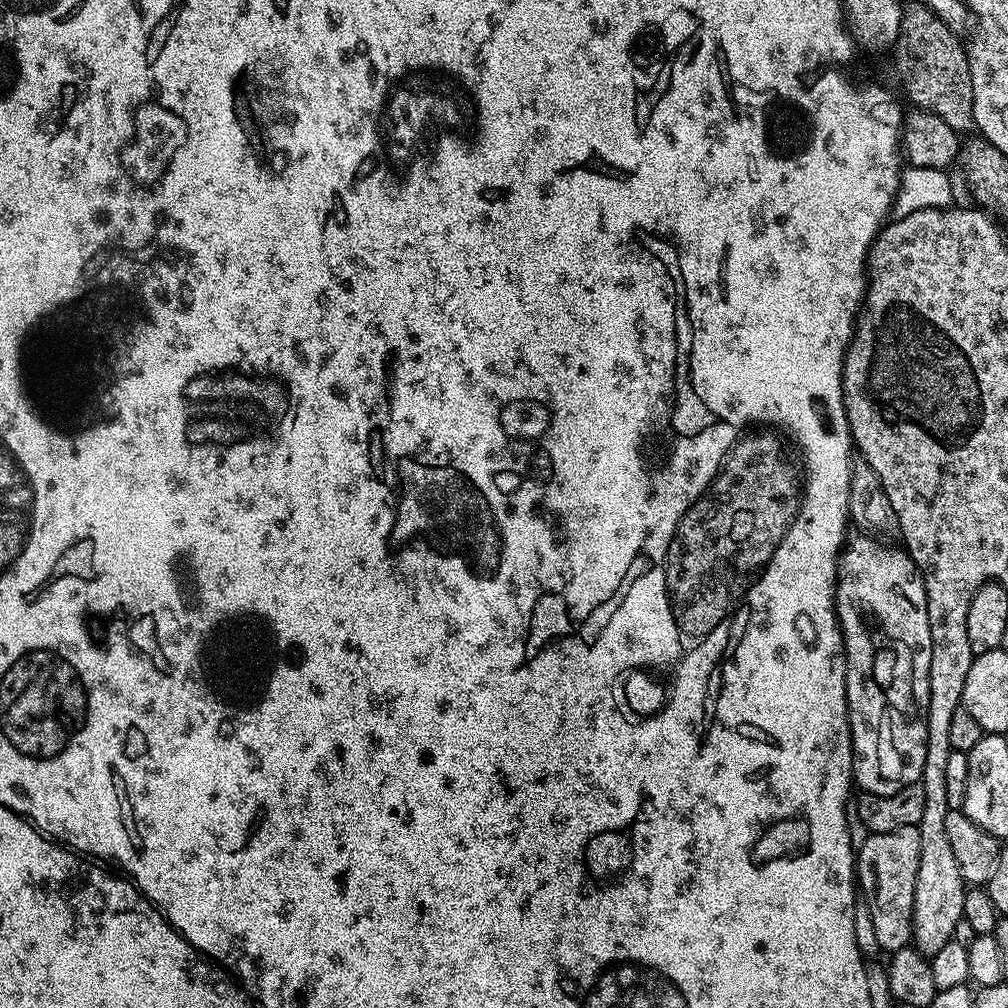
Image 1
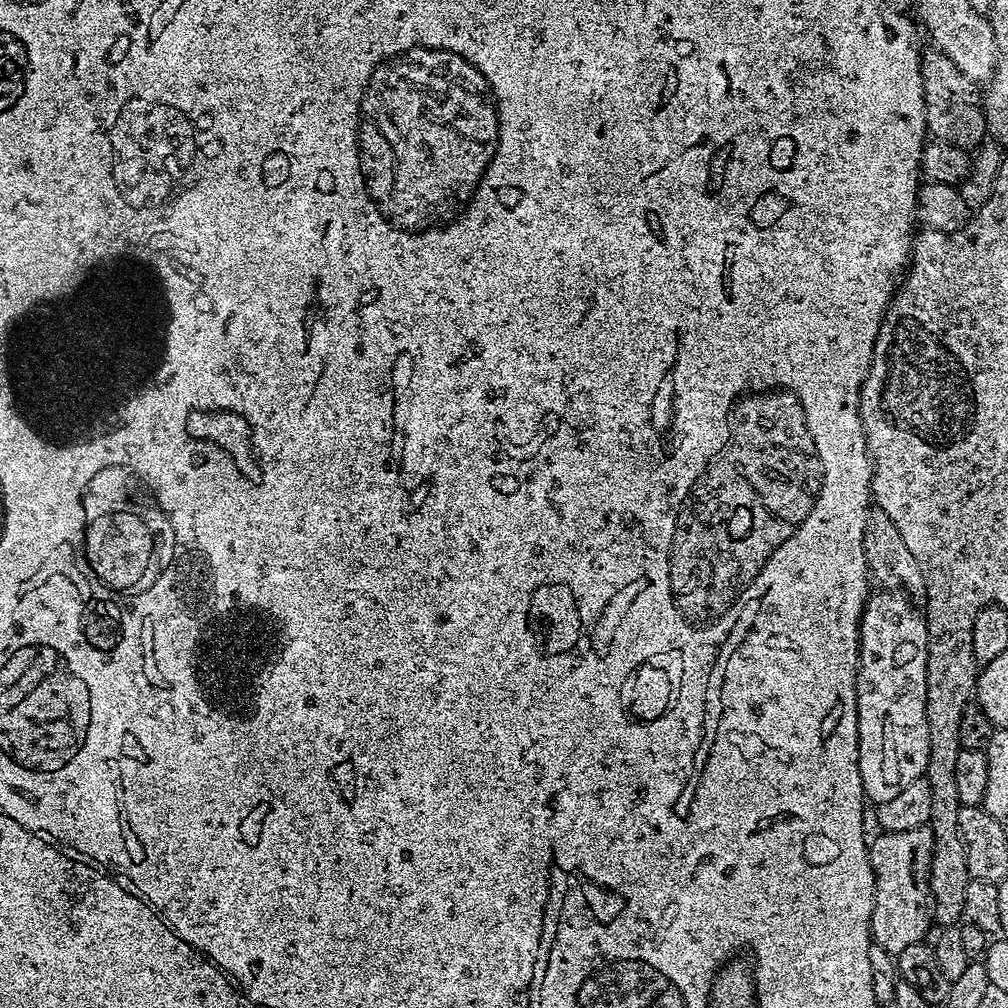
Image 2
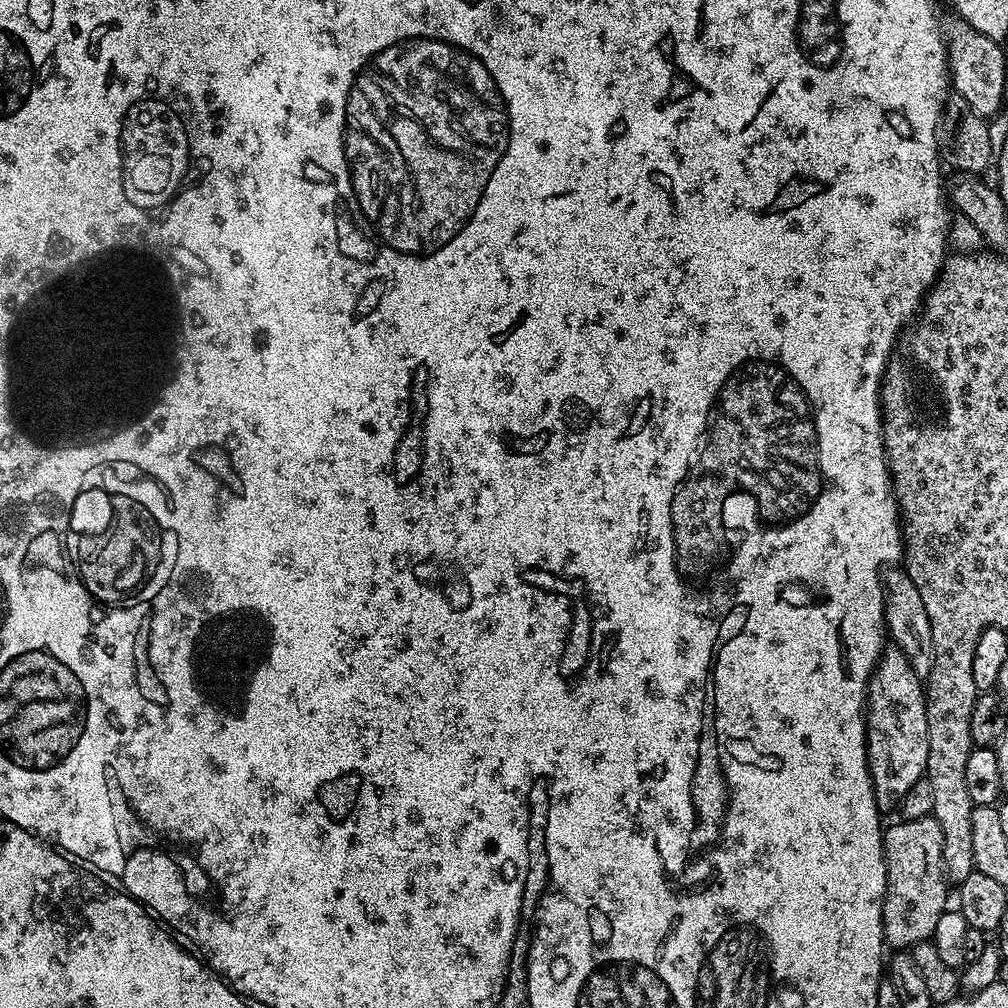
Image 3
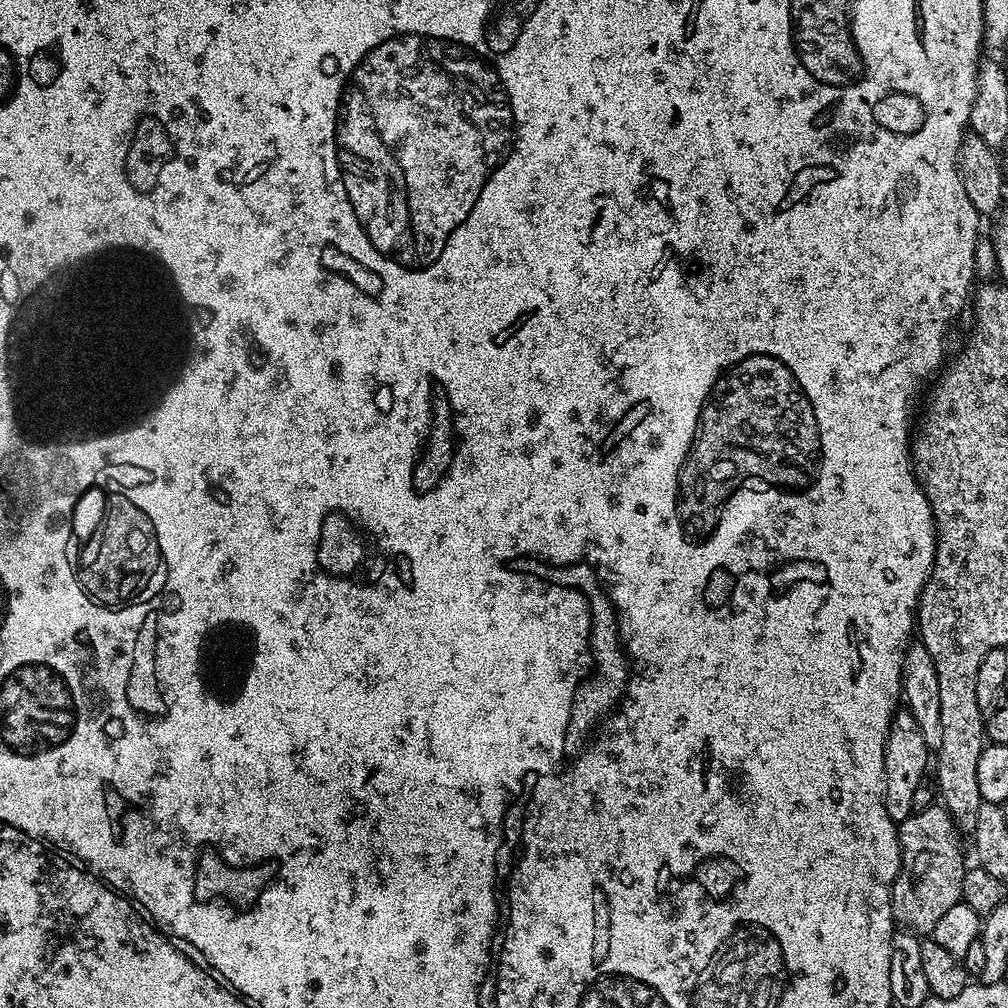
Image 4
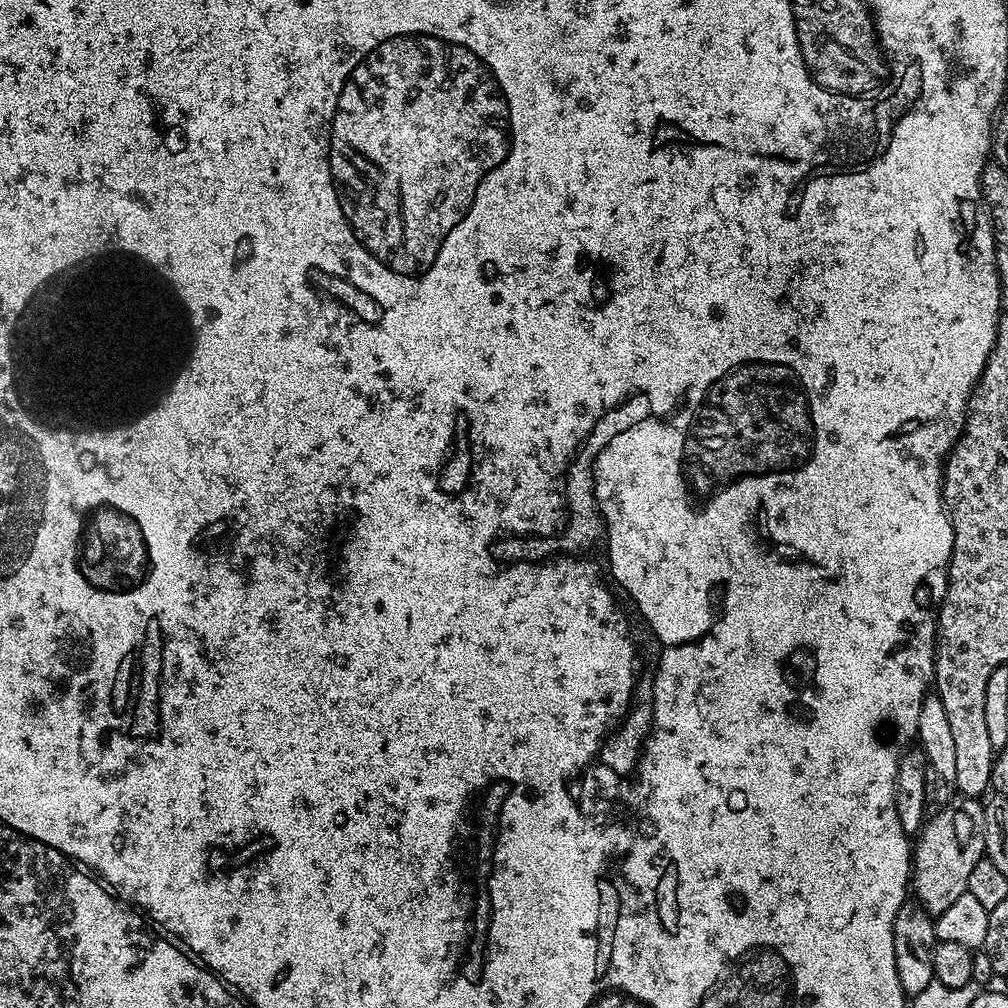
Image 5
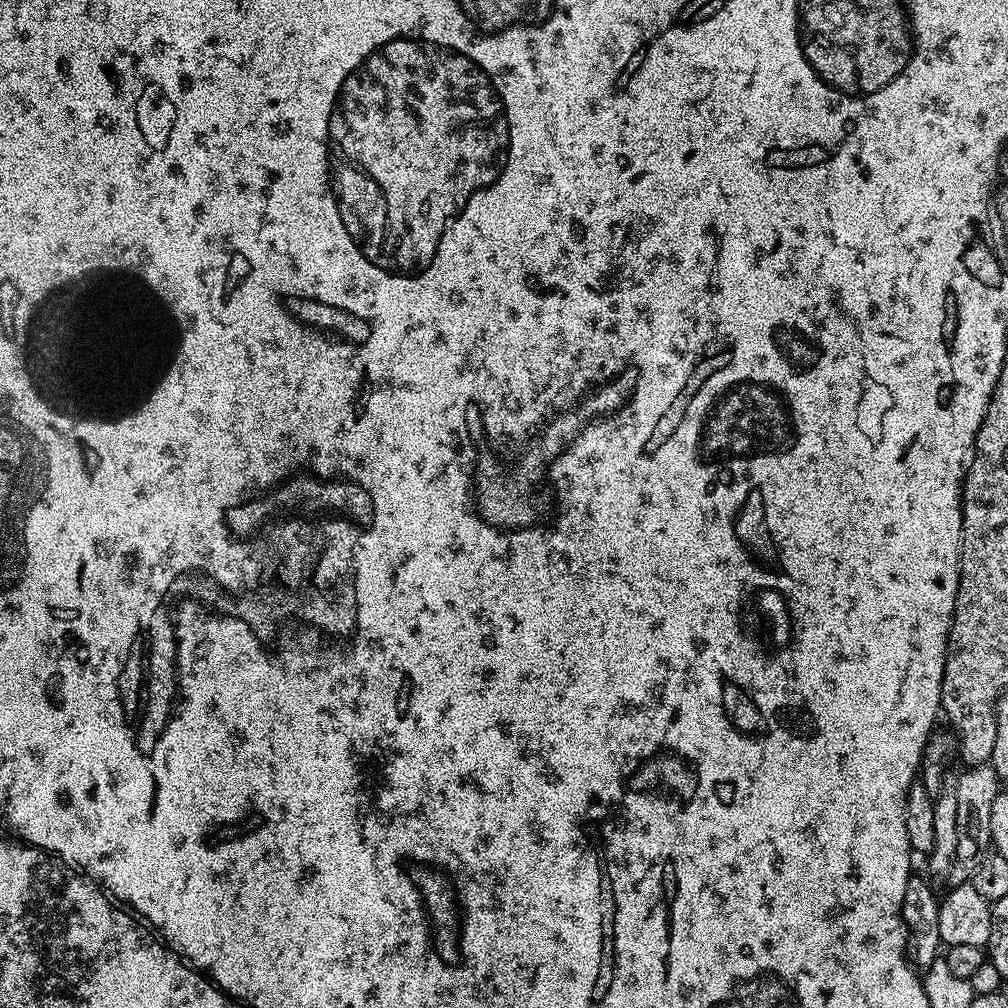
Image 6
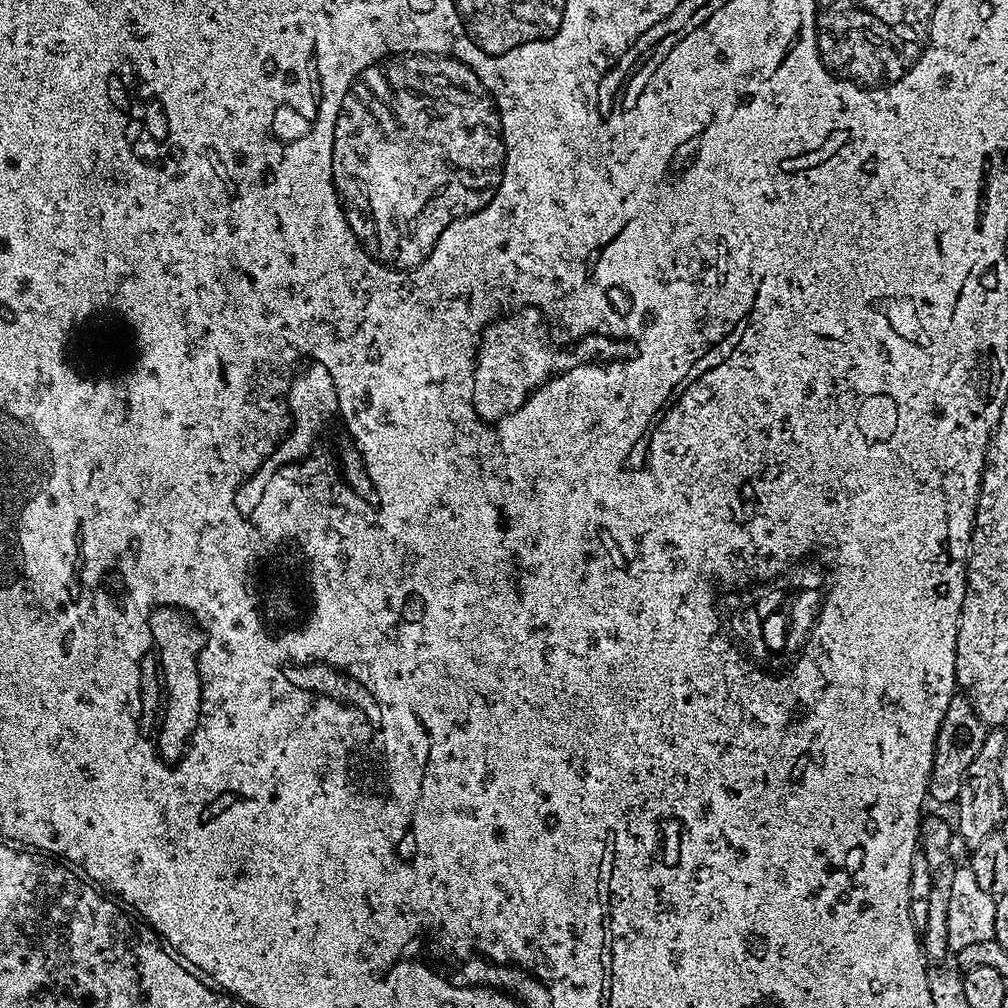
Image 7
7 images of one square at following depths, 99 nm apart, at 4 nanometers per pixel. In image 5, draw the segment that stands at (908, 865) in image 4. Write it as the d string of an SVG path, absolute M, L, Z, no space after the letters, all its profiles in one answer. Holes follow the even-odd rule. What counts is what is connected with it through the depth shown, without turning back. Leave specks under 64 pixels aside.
M944 808L937 816L929 815L914 840L913 869L910 880L914 885L915 899L929 913L938 914L942 910L946 910L946 906L950 906L950 902L958 902L958 898L962 898L962 894L967 892L970 874L974 874L974 866L978 866L978 862L983 856L984 833L977 817L975 820L974 817L967 816L960 808Z

